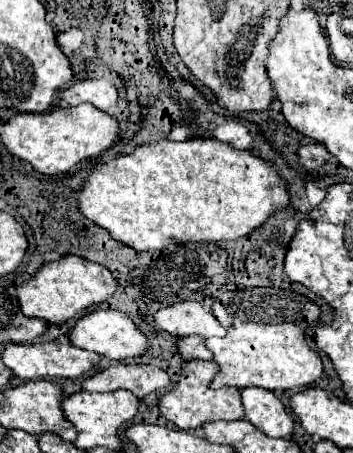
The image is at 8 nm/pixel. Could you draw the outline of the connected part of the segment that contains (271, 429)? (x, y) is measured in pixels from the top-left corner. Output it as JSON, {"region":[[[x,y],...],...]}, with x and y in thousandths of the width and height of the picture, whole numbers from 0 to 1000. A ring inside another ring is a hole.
{"region":[[[697,854],[686,859],[686,890],[697,925],[759,965],[816,965],[833,956],[833,925],[805,903],[805,890],[759,859]]]}

